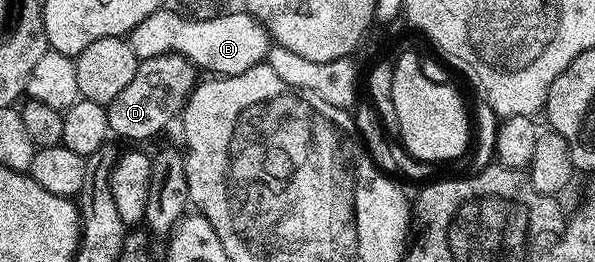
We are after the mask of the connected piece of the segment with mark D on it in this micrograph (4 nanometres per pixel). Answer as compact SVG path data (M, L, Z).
M170 53L142 60L137 73L133 73L133 81L129 81L129 85L125 85L125 89L121 89L121 93L117 93L117 97L113 97L113 101L106 104L110 134L112 136L120 135L123 139L151 139L158 131L165 130L167 122L174 115L176 118L182 112L187 96L196 86L197 78L195 79L195 75L197 76L195 64L188 61L183 55Z

